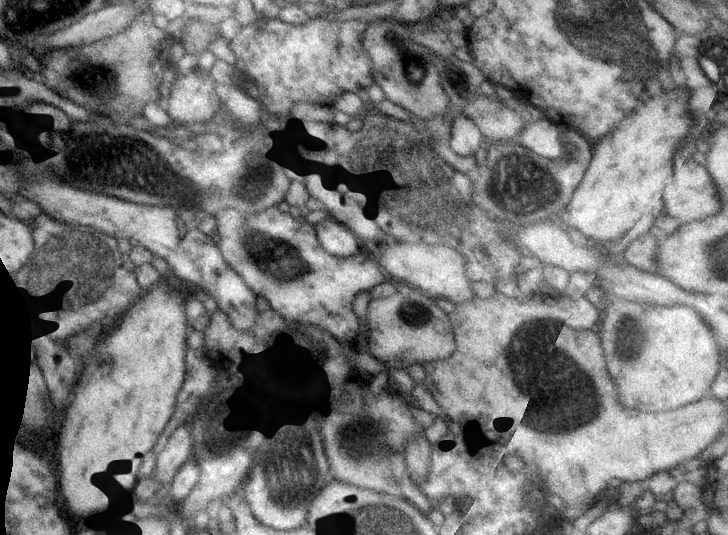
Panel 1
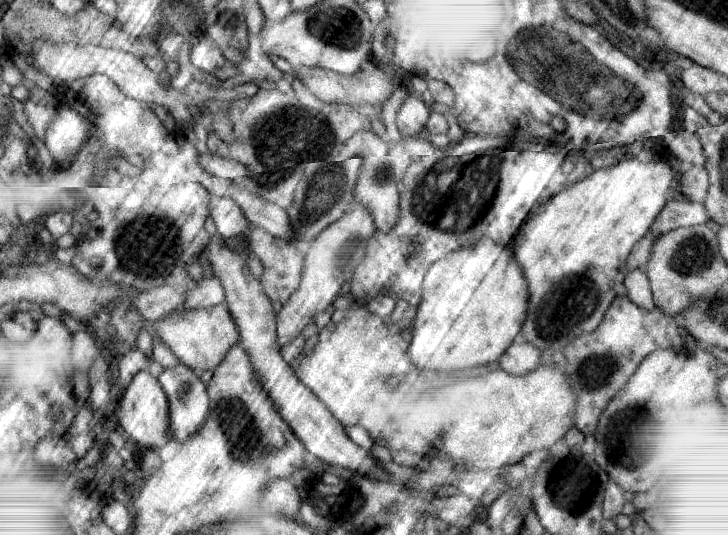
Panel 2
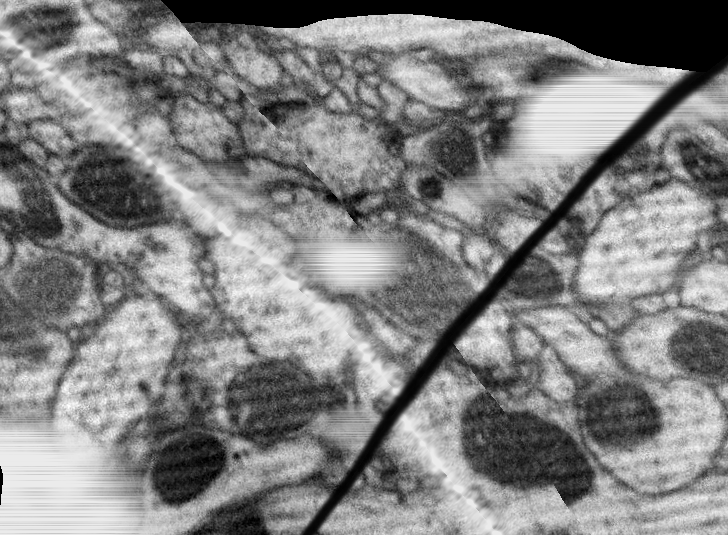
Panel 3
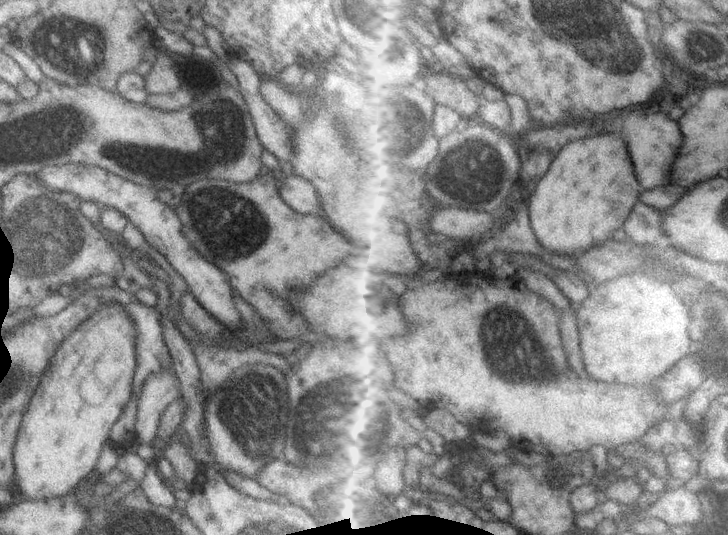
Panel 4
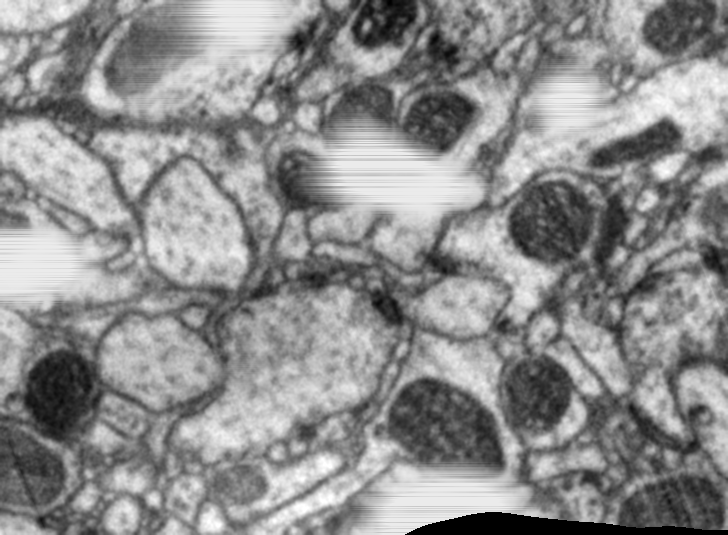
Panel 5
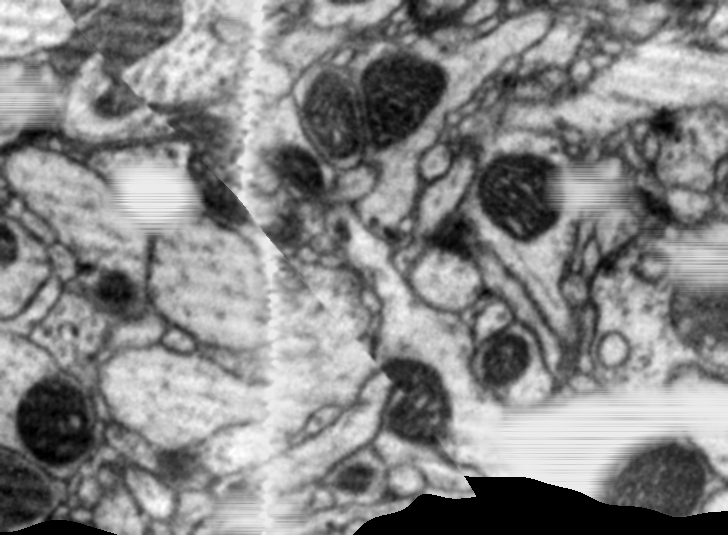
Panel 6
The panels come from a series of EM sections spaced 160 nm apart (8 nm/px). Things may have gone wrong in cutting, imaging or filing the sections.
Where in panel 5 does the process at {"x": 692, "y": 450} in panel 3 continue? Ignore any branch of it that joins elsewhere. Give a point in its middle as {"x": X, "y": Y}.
{"x": 157, "y": 362}

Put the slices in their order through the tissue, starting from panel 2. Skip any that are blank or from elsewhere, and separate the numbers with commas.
2, 6, 5, 4, 1, 3

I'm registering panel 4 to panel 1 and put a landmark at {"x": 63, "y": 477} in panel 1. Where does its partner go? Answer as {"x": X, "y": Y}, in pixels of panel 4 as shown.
{"x": 34, "y": 444}

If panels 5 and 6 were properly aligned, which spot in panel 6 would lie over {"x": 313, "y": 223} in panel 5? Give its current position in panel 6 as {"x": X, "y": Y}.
{"x": 276, "y": 198}

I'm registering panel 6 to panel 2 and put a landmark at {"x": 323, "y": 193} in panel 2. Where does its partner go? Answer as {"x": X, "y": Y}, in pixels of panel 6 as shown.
{"x": 344, "y": 137}

